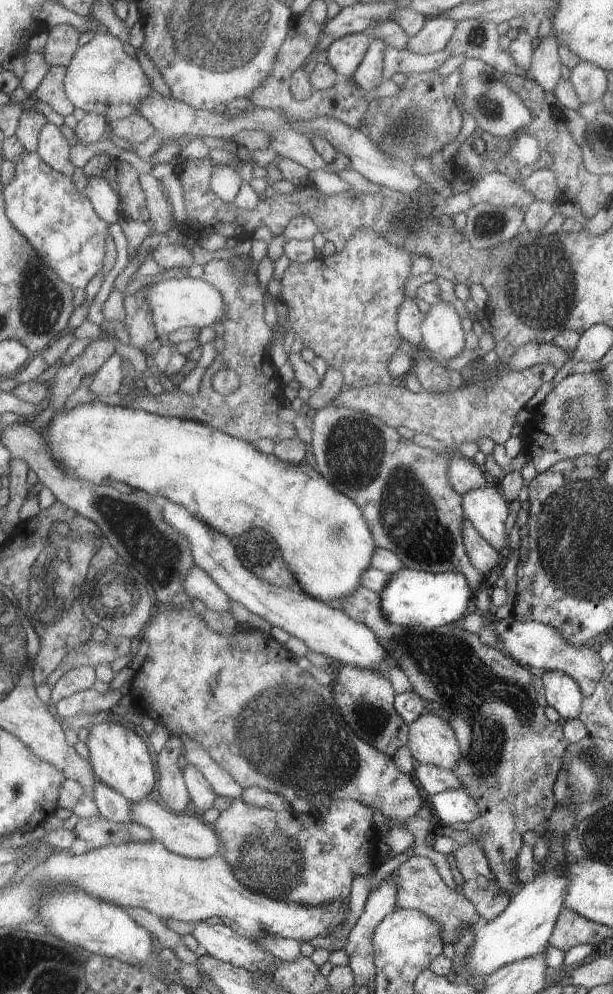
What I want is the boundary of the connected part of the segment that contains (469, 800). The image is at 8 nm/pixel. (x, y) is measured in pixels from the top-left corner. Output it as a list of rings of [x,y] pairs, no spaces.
[[[464,788],[442,791],[429,796],[428,804],[435,819],[441,826],[470,824],[481,814],[477,802]]]

